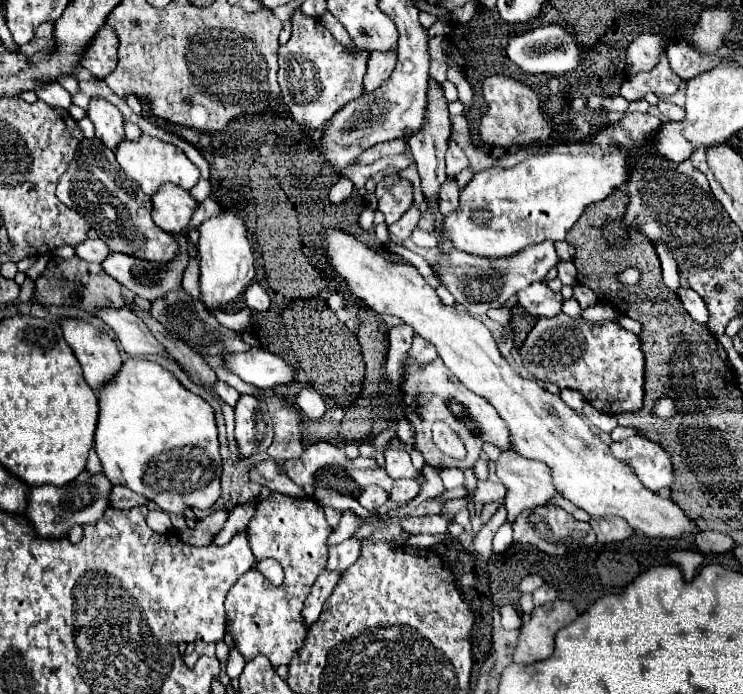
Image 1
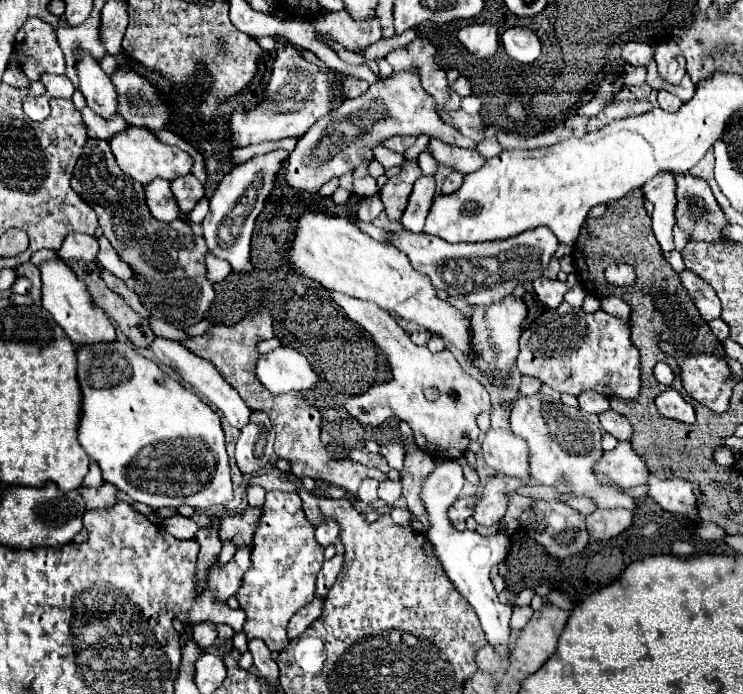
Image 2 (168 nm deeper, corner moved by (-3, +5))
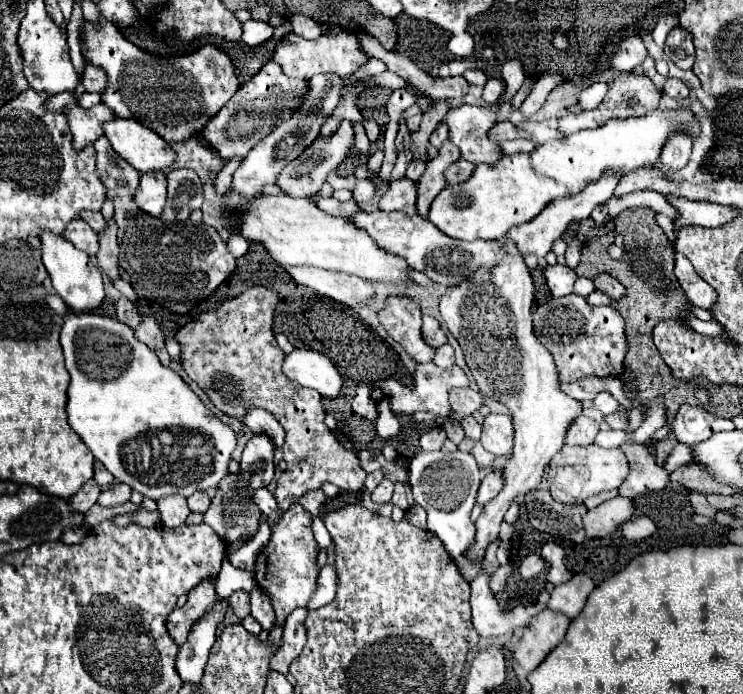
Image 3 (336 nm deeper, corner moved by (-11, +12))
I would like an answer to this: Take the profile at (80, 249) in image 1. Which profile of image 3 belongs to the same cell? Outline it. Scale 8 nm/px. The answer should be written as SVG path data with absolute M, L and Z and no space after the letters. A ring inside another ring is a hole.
M72 220L64 230L64 238L68 238L78 250L84 250L90 256L98 252L98 234L82 220Z

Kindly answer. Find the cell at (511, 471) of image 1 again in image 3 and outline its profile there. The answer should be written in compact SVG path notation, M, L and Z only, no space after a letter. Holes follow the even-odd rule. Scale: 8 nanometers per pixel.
M488 414L482 422L482 446L496 456L510 456L514 440L514 426L508 414Z

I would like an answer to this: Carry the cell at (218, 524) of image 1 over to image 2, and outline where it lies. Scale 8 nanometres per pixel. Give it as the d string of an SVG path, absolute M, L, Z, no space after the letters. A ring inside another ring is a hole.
M200 527L198 533L196 533L196 541L200 543L200 559L198 559L198 591L202 591L206 585L204 585L204 575L206 571L212 567L212 563L216 561L218 553L220 553L220 535L218 535L218 529L212 531L212 527Z

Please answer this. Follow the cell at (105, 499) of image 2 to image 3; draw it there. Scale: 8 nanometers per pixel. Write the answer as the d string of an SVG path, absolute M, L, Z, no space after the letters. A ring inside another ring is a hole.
M88 480L72 498L70 498L70 508L72 512L80 512L86 514L98 500L100 494L100 486L94 480Z

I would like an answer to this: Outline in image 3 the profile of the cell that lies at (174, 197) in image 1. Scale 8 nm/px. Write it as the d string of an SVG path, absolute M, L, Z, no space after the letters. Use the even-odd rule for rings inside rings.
M148 172L140 176L140 186L136 188L136 206L150 216L160 216L166 204L166 176L162 172Z

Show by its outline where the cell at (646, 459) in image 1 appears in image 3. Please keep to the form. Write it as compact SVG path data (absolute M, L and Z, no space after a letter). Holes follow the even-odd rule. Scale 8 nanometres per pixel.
M564 444L564 448L550 460L548 464L548 490L552 498L560 504L582 504L588 496L618 488L628 474L626 456L618 450L604 450L600 446L590 444L588 448L576 448Z

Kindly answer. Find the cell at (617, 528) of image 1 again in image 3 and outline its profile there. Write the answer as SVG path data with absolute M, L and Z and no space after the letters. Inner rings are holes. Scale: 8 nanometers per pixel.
M616 496L602 502L600 506L588 510L582 518L586 536L600 538L600 536L612 534L620 524L632 518L632 512L634 512L634 506L632 506L632 500L628 498Z

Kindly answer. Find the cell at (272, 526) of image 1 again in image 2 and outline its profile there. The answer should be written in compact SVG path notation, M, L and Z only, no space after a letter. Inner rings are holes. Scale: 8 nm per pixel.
M270 491L258 525L254 531L252 567L246 571L236 593L240 607L246 613L246 639L262 639L270 651L284 651L288 645L286 625L290 617L312 601L316 591L316 575L324 563L324 547L314 537L316 527L308 523L298 493Z

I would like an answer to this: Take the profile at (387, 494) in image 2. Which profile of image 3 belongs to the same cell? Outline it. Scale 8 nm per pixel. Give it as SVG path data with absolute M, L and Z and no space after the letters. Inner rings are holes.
M384 478L380 484L378 484L378 488L372 492L372 502L376 502L376 504L388 504L390 502L390 498L392 498L392 494L394 494L394 484L388 480L388 478Z

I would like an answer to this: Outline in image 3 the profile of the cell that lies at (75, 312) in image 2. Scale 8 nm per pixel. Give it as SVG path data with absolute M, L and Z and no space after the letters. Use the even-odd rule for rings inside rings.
M40 232L38 238L42 244L42 260L52 278L52 286L66 302L66 306L72 308L72 312L76 314L98 308L104 300L104 286L102 286L102 274L96 262L86 252L74 248L72 242L68 242L64 236L56 236L52 232Z

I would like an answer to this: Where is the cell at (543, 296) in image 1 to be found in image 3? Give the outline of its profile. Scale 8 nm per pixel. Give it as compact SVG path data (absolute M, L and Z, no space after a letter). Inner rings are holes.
M554 264L554 266L546 266L544 270L544 276L546 276L546 284L552 292L552 296L566 296L574 290L574 282L576 282L576 272L568 266L562 266L562 264Z

